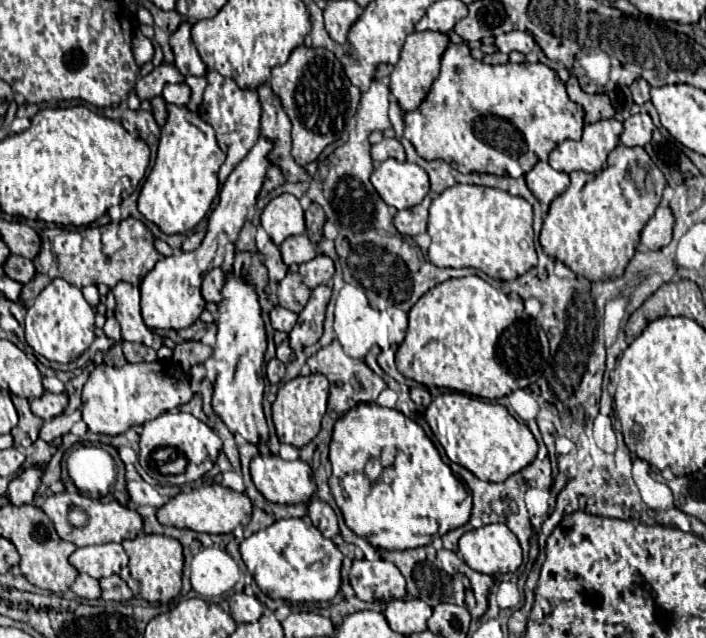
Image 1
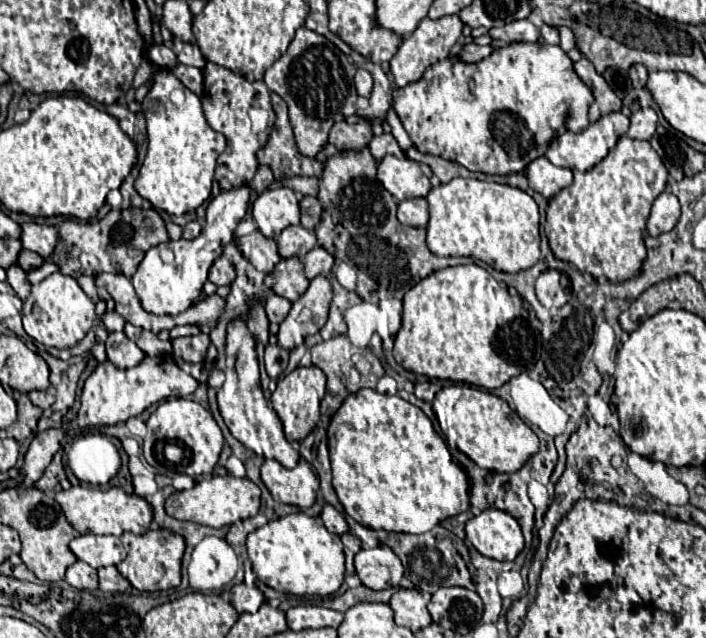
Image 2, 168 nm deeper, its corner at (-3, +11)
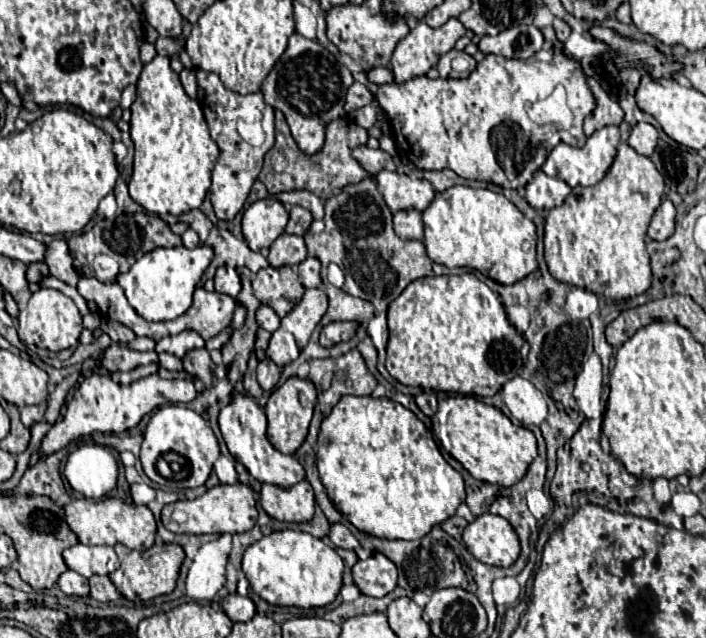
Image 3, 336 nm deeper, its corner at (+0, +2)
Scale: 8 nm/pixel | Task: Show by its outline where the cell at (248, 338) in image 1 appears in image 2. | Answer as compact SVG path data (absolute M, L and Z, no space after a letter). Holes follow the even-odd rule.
M235 317L227 325L227 343L225 343L225 383L217 391L217 403L221 417L233 437L237 437L245 447L253 449L259 455L277 459L285 467L293 467L299 459L299 453L289 445L283 435L283 425L277 413L267 405L261 379L259 379L259 361L257 361L257 341L249 331L247 321L243 317Z

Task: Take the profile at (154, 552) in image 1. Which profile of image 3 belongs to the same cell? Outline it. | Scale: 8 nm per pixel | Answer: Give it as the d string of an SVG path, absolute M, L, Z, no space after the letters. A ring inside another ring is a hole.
M116 544L114 550L120 558L120 568L110 574L110 580L124 598L128 598L132 602L146 602L146 600L152 600L156 596L170 594L176 588L180 566L182 566L184 556L186 556L182 546L164 544L164 546L152 546L144 552L136 552L136 550L130 550L122 544Z

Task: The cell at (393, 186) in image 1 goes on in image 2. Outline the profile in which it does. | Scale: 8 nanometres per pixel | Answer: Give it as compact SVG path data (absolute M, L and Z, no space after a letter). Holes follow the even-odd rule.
M395 155L383 157L377 167L377 179L399 201L425 197L431 189L431 183L423 175L419 163L407 157L405 159L397 159Z

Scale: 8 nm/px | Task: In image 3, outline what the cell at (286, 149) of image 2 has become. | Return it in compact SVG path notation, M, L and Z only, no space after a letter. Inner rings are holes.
M278 110L276 112L276 144L274 144L274 150L280 150L286 156L286 168L282 172L274 172L270 158L266 158L268 166L262 166L262 172L260 172L258 180L266 186L268 194L306 188L306 190L314 192L318 198L328 200L328 198L340 194L342 188L346 188L350 184L358 184L360 180L364 180L368 176L368 172L350 154L356 146L366 144L366 140L368 140L368 132L362 126L358 126L354 120L350 120L350 118L332 120L326 126L326 142L324 142L322 150L308 156L298 148L298 144L290 136L290 128L284 120L284 114Z

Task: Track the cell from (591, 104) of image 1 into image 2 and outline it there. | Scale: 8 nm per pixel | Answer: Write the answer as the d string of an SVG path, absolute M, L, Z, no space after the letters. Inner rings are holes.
M581 57L575 63L575 73L593 91L595 100L588 110L590 123L595 122L599 117L605 115L605 113L611 113L611 111L619 111L621 109L621 99L607 85L607 81L595 71L595 67L591 65L591 61L587 61L585 57Z

